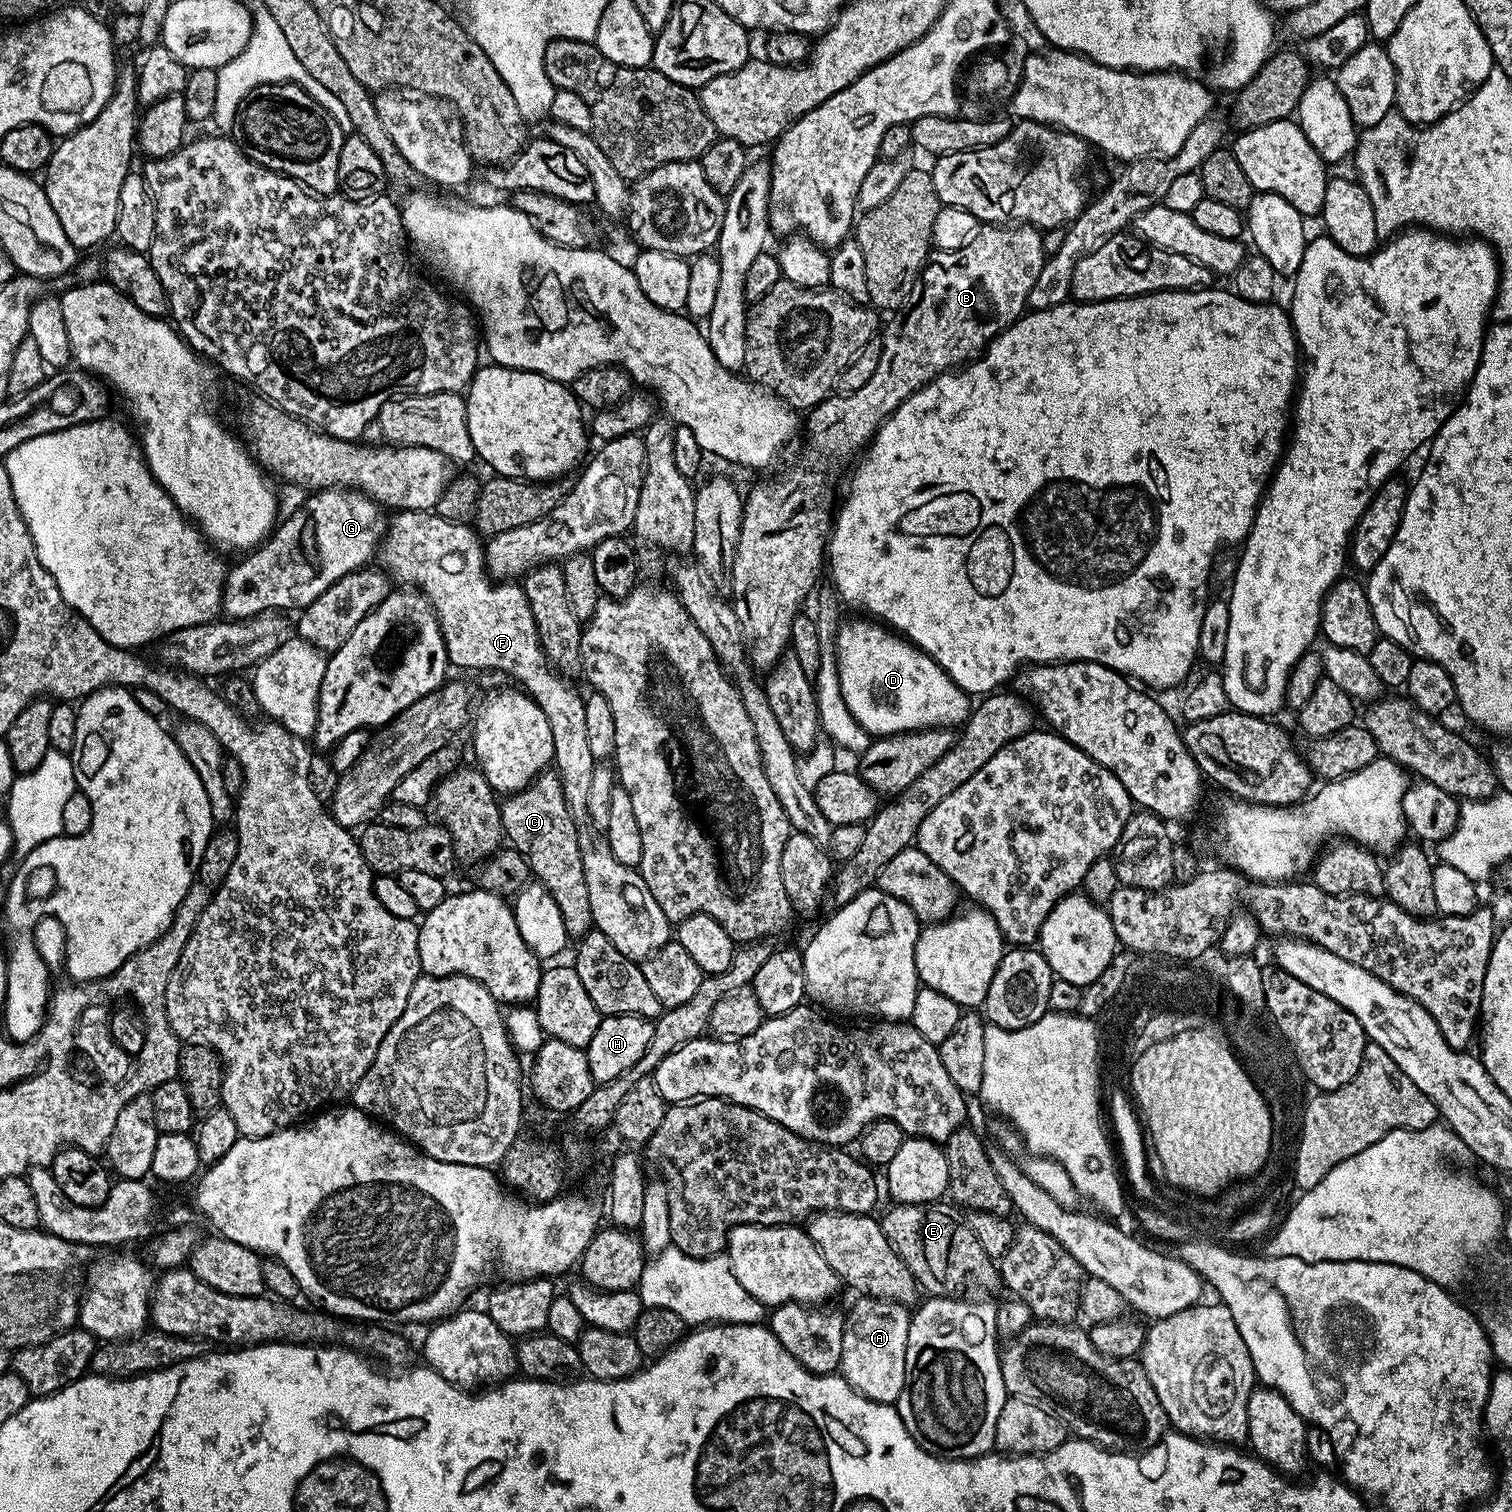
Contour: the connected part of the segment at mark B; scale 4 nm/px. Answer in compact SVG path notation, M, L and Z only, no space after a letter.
M989 224L981 227L976 236L958 250L933 251L912 283L904 305L891 313L892 321L889 324L887 321L883 325L882 358L878 358L878 370L874 370L874 378L870 378L862 390L829 395L827 400L807 413L808 452L816 459L816 465L813 468L794 469L781 484L756 484L746 492L742 530L738 534L730 577L730 603L738 618L738 626L742 626L744 648L748 651L748 663L753 669L771 669L785 655L792 639L792 622L801 611L800 603L808 595L813 595L821 579L834 519L832 492L828 489L828 476L824 471L836 468L848 459L851 461L857 453L868 447L872 437L884 425L886 417L898 410L898 406L902 406L910 394L942 373L971 361L977 353L987 348L995 336L1025 315L1030 286L1034 286L1034 281L1038 279L1045 259L1041 229L1033 228L1031 224Z

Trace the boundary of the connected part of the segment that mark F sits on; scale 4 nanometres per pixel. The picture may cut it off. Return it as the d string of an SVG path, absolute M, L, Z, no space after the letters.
M435 510L431 512L397 511L393 516L396 517L393 520L391 517L387 521L384 539L380 541L378 560L381 562L379 563L395 583L396 580L400 583L397 585L411 586L419 590L430 602L430 606L436 612L436 620L440 623L448 662L453 669L493 668L496 672L505 672L506 675L513 676L517 680L515 681L517 685L524 684L520 685L523 691L536 701L542 714L546 714L546 722L550 722L550 731L554 733L554 754L552 755L554 768L562 782L562 790L572 817L578 822L583 821L588 810L586 798L590 795L590 781L593 779L594 768L598 763L590 754L590 745L586 738L585 697L579 696L564 681L567 679L555 671L544 656L534 614L530 610L530 602L526 598L523 587L516 582L492 584L493 577L484 562L485 545L481 537L467 523L442 518Z

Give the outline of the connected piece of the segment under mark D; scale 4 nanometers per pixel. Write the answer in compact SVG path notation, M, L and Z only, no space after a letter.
M860 619L864 620L852 620L849 624L844 622L839 625L836 640L836 658L842 698L845 699L850 714L852 714L861 727L868 732L868 735L872 738L879 738L882 736L897 736L900 732L914 732L925 728L948 728L949 726L953 726L952 724L956 724L955 726L963 725L964 721L968 719L968 713L970 711L970 703L968 704L968 700L970 700L969 693L963 692L963 690L953 682L950 676L942 670L942 666L938 666L938 662L934 662L921 648L917 648L915 644L911 644L909 640L904 639L903 636L893 632L891 628L877 622L875 619Z

